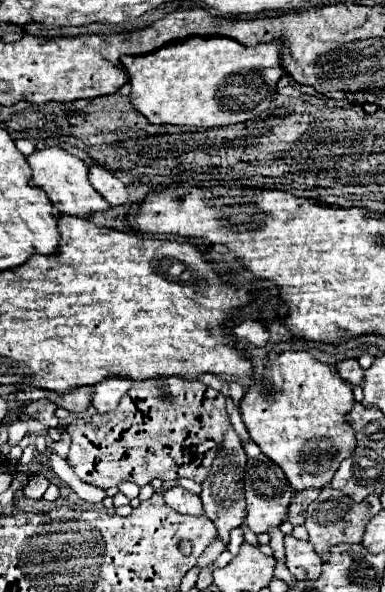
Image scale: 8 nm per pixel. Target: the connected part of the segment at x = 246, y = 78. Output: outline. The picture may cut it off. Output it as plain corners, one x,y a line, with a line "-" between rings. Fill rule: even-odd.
189,37
171,45
165,45
147,55
123,55
121,63
129,73
131,103
149,119
149,123
169,125
195,125
195,127
221,127
239,121
259,117
275,95
277,81
285,75
281,65
283,45
281,41
269,41
255,47
245,47
225,37

